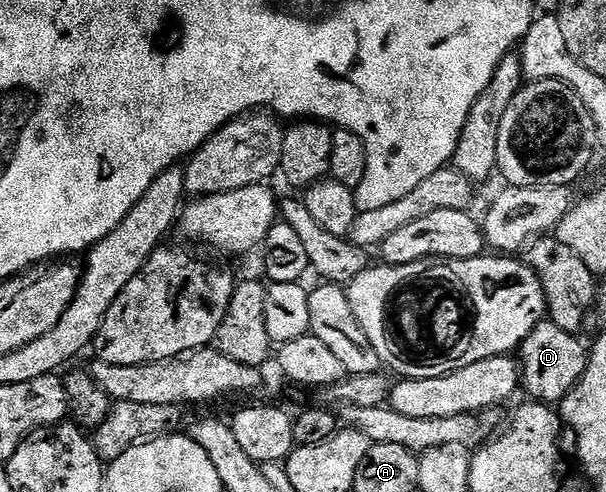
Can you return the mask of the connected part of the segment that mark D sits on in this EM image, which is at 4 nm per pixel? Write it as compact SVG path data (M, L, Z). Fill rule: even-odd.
M542 321L531 329L531 333L519 348L519 370L521 373L520 386L526 391L530 400L550 405L560 404L561 400L575 389L575 385L583 377L589 364L589 351L577 340L578 336L572 331L559 329L551 321Z

